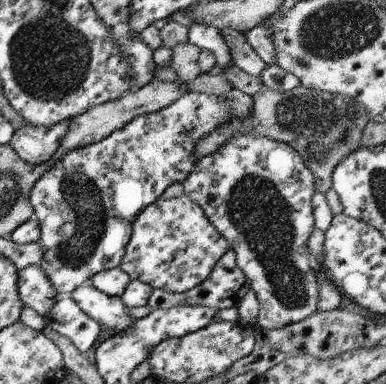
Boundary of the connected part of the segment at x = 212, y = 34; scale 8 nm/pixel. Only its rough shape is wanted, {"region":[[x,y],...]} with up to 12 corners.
{"region":[[192,24],[188,41],[215,55],[217,72],[232,65],[224,32]]}

